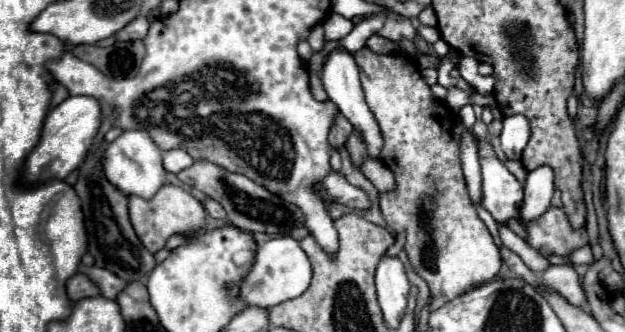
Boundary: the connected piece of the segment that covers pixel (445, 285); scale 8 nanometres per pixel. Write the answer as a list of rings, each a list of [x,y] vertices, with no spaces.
[[[368,47],[352,53],[356,65],[360,67],[360,81],[366,95],[366,103],[372,109],[376,121],[380,123],[384,135],[384,151],[382,159],[386,167],[396,175],[396,189],[390,193],[380,193],[380,209],[394,233],[406,229],[408,239],[404,251],[414,267],[414,271],[428,283],[432,291],[430,311],[440,309],[444,303],[460,297],[476,285],[484,285],[492,281],[502,265],[498,247],[478,217],[466,189],[466,181],[460,167],[460,149],[458,141],[452,135],[452,117],[448,117],[448,107],[436,101],[430,95],[430,87],[424,83],[414,61],[408,61],[406,55],[380,55],[370,51]]]

